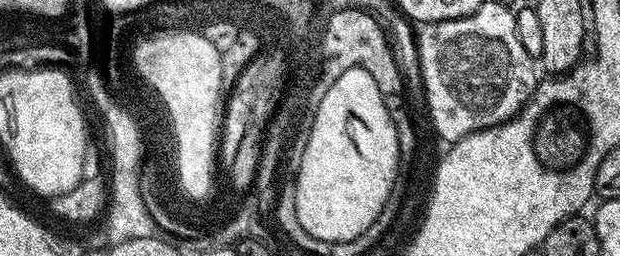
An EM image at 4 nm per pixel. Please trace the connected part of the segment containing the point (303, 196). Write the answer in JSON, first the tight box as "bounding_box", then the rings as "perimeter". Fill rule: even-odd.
{"bounding_box":[294,66,400,240],"perimeter":[[[356,66],[331,85],[314,114],[294,192],[299,223],[316,240],[355,240],[387,204],[397,178],[400,148],[385,100],[371,72]]]}

